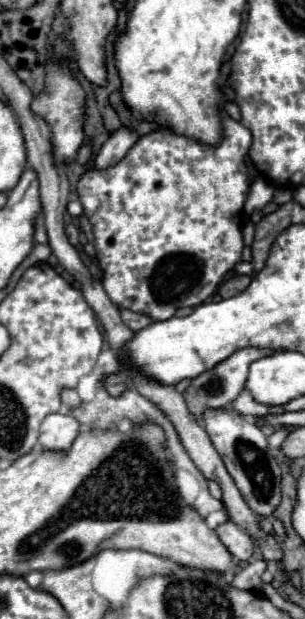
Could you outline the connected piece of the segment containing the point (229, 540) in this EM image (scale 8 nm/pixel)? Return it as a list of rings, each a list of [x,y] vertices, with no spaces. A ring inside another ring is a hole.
[[[228,521],[228,523],[222,523],[218,525],[216,529],[220,541],[226,545],[226,549],[240,561],[250,561],[252,553],[254,553],[254,543],[252,543],[252,537],[242,531],[236,523]]]

